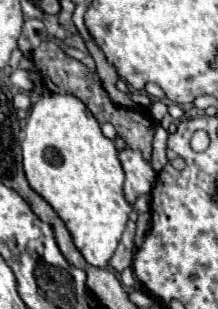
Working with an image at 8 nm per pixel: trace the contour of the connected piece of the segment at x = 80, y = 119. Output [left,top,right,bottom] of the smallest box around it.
[22,94,150,268]

